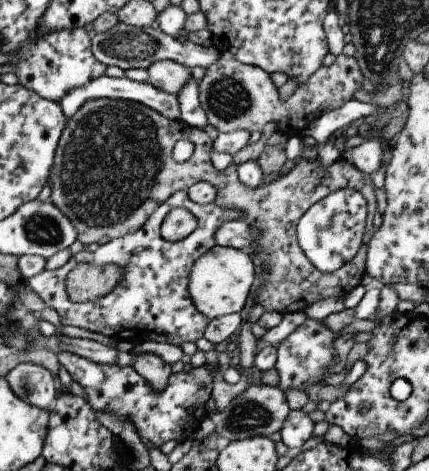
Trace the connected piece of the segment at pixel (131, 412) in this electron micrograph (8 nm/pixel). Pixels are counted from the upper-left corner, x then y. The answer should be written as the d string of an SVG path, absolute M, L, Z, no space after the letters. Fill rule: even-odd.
M58 352L57 359L73 381L86 391L86 401L92 409L107 411L122 421L130 421L149 451L170 440L179 444L193 438L193 432L204 417L208 417L205 407L211 398L215 370L208 364L192 368L190 372L172 372L165 389L156 391L132 366L102 365L70 352Z

